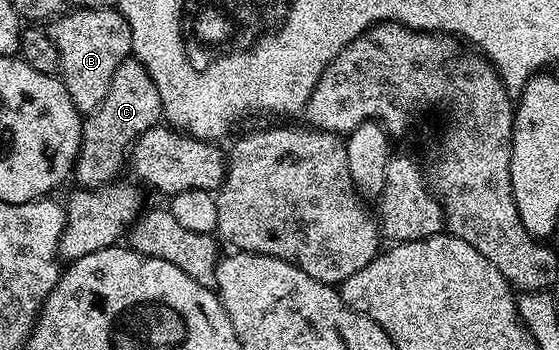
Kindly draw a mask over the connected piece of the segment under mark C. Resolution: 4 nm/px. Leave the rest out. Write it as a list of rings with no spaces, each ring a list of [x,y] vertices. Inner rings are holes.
[[[134,56],[127,57],[113,73],[112,83],[101,104],[83,118],[83,139],[75,158],[74,181],[79,181],[78,185],[85,190],[112,185],[120,177],[119,169],[122,166],[124,169],[133,143],[162,118],[161,96],[157,96],[153,76],[149,76]]]

